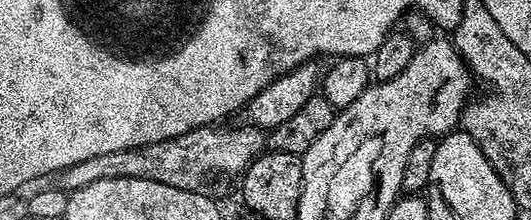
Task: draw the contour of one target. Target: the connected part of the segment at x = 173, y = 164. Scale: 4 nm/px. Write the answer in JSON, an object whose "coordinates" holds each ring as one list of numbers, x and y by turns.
{"coordinates":[[224,124,199,126,170,140,126,148,122,152,106,152,90,160,81,160,68,170,61,170,58,185,61,190,71,192,78,188,86,188,86,184,95,184,98,180,137,178,158,180,158,184,170,184,183,190,195,190,201,185,199,182,206,181,211,174,243,175,252,159,260,157,266,146,265,131,253,126,239,129,227,130]]}

